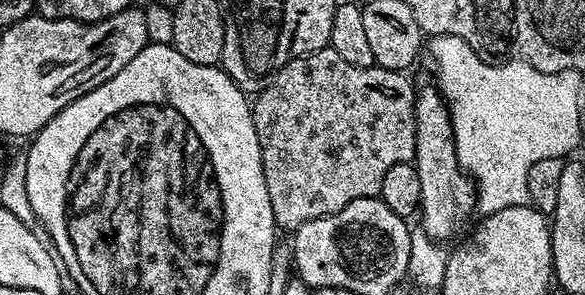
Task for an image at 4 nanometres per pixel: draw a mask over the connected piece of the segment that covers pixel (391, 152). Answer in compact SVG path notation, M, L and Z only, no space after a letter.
M331 48L315 50L312 54L303 54L301 58L295 58L286 63L275 76L272 77L261 94L255 95L251 103L252 119L254 128L258 136L258 144L262 152L262 168L266 176L266 192L270 192L270 208L274 208L274 220L281 231L295 232L299 226L306 224L310 220L325 218L331 214L336 214L346 204L354 200L363 198L375 198L382 188L382 180L386 177L386 172L394 168L394 164L406 164L412 162L416 156L416 95L417 87L412 87L412 82L408 79L407 73L399 70L387 70L381 66L355 66L346 64L338 52Z

